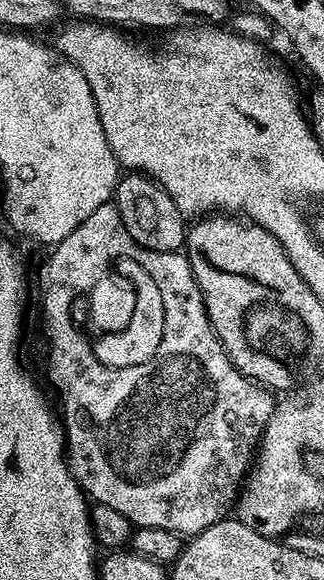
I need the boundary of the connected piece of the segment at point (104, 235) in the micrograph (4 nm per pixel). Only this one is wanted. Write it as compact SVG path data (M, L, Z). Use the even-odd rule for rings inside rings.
M109 202L98 206L98 210L94 210L94 214L90 214L90 218L86 218L86 222L82 222L82 226L78 226L78 230L74 230L74 234L67 236L62 243L55 245L49 252L52 253L49 254L48 261L40 268L40 304L44 307L44 332L48 335L49 346L52 347L48 352L48 368L52 371L50 380L53 386L60 390L58 416L62 421L62 427L64 429L66 459L68 467L72 470L72 476L95 503L105 504L113 510L118 510L118 513L124 514L130 524L136 528L158 527L161 530L174 531L191 538L202 530L214 526L219 520L225 519L233 511L238 499L238 493L250 469L253 467L258 445L264 435L264 428L267 427L270 418L276 412L277 397L272 397L275 395L269 389L265 388L262 384L256 383L249 376L244 376L230 362L230 358L226 354L222 342L216 337L215 330L210 326L210 318L206 314L204 299L196 285L192 268L188 265L187 255L181 254L180 252L155 252L154 250L146 250L142 246L138 246L138 242L134 242L134 238L130 238L126 226L122 226L122 218L118 214L115 203ZM108 268L112 272L120 274L122 280L128 282L130 290L134 290L132 310L130 310L130 316L128 316L128 322L126 322L126 330L124 330L126 334L132 328L134 314L138 310L142 310L142 308L144 310L148 308L148 280L152 284L152 292L158 292L158 300L160 300L160 306L162 306L162 330L160 330L160 338L164 334L162 338L164 339L164 344L158 342L158 346L154 346L156 352L154 356L150 352L144 360L136 360L132 364L110 366L110 364L98 360L98 356L94 356L90 352L90 348L86 346L86 342L84 342L86 338L82 338L82 334L86 330L78 330L78 324L76 324L76 318L74 318L74 300L76 300L76 294L78 294L80 286L84 286L86 282L96 284L98 280L104 280L104 274L106 274Z

